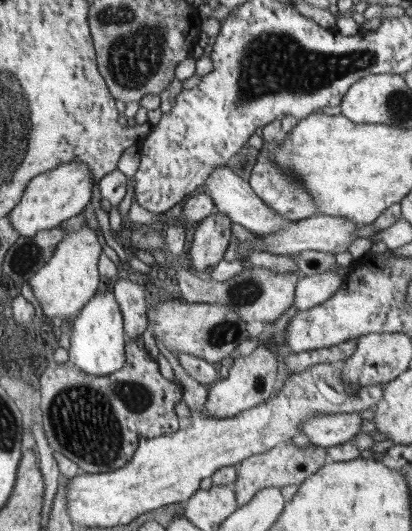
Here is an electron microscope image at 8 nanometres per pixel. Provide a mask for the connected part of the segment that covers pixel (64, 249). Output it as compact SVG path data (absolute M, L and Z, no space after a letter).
M87 225L67 232L61 242L57 243L53 256L28 281L46 316L66 318L70 315L79 315L84 309L83 305L89 303L99 285L97 263L101 251L103 249L97 241L95 230Z

